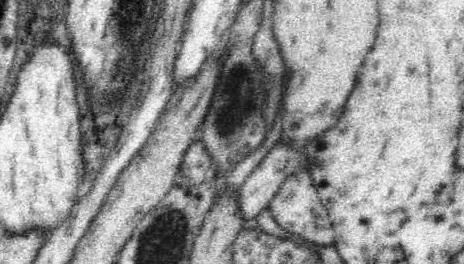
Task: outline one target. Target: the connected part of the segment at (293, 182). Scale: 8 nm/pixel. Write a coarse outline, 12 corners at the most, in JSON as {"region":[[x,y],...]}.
{"region":[[305,166],[267,209],[282,230],[315,246],[334,231]]}

